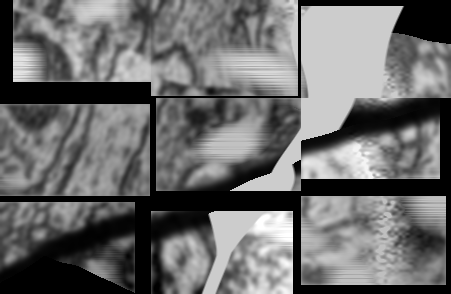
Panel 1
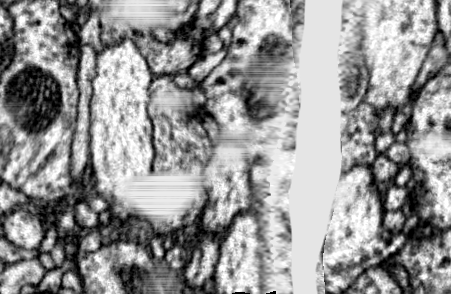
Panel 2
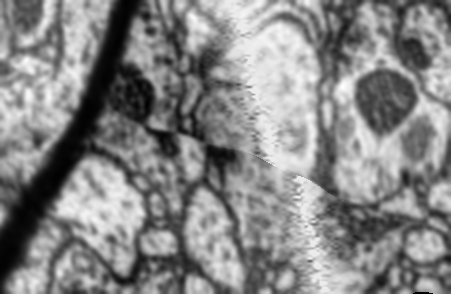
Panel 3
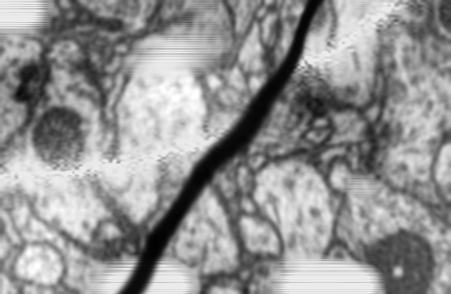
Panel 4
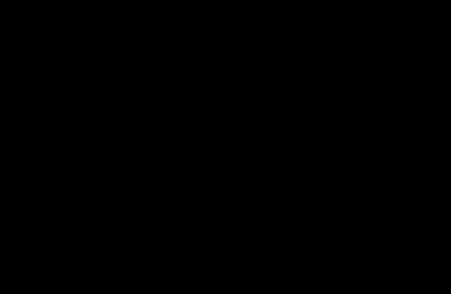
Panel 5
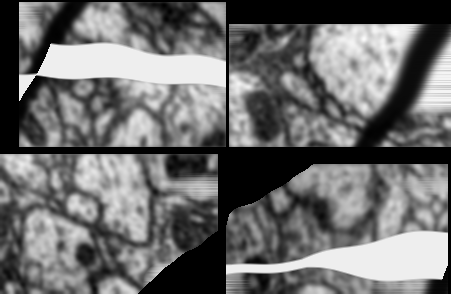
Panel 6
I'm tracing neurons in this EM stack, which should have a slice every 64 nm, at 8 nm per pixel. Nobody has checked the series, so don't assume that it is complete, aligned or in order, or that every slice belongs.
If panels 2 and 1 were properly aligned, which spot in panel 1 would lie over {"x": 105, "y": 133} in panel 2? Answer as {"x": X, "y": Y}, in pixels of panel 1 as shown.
{"x": 92, "y": 144}

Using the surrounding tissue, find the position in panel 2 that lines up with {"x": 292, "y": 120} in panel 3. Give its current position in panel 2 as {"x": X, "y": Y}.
{"x": 105, "y": 119}

